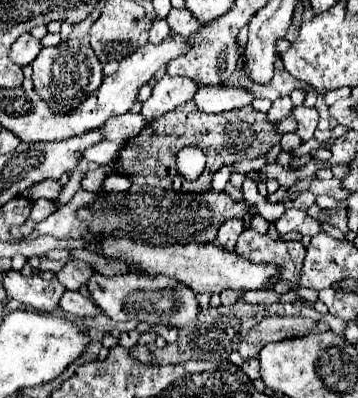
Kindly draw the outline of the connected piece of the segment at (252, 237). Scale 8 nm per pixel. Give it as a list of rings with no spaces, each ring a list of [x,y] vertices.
[[[244,230],[238,238],[236,252],[254,262],[272,262],[282,268],[278,280],[286,280],[292,292],[298,290],[296,280],[300,278],[302,260],[306,248],[298,240],[274,240],[268,234],[258,234],[254,230]]]

